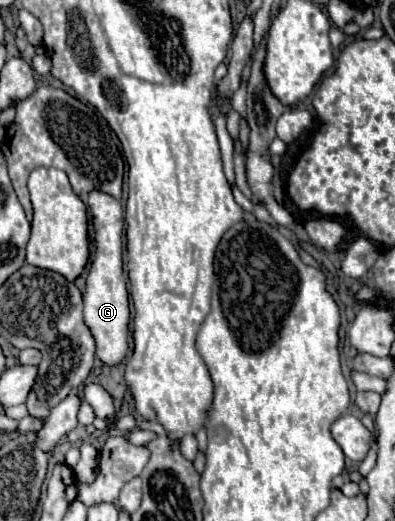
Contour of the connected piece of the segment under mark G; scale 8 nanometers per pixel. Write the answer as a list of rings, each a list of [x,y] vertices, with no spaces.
[[[92,190],[88,194],[88,208],[94,228],[94,254],[84,288],[84,322],[96,340],[96,356],[106,364],[118,364],[128,352],[128,292],[122,270],[122,232],[124,210],[116,198],[106,192]]]

